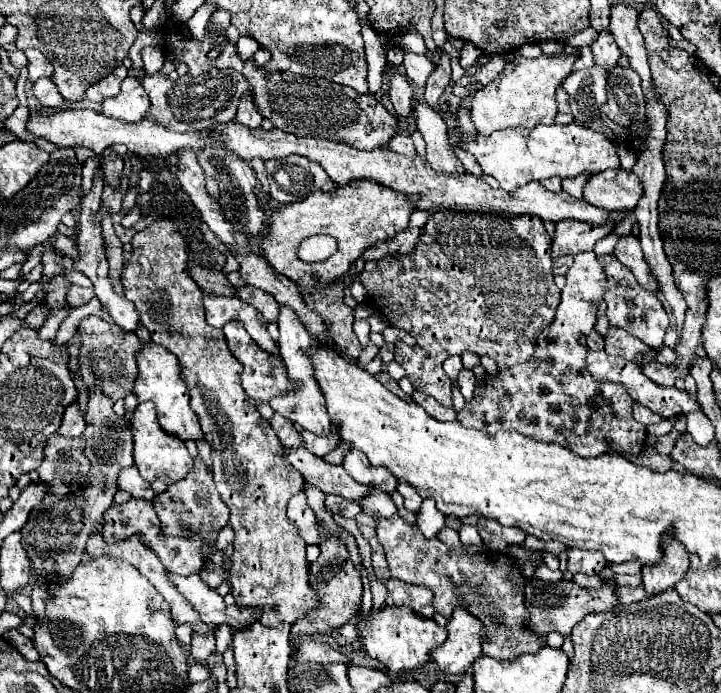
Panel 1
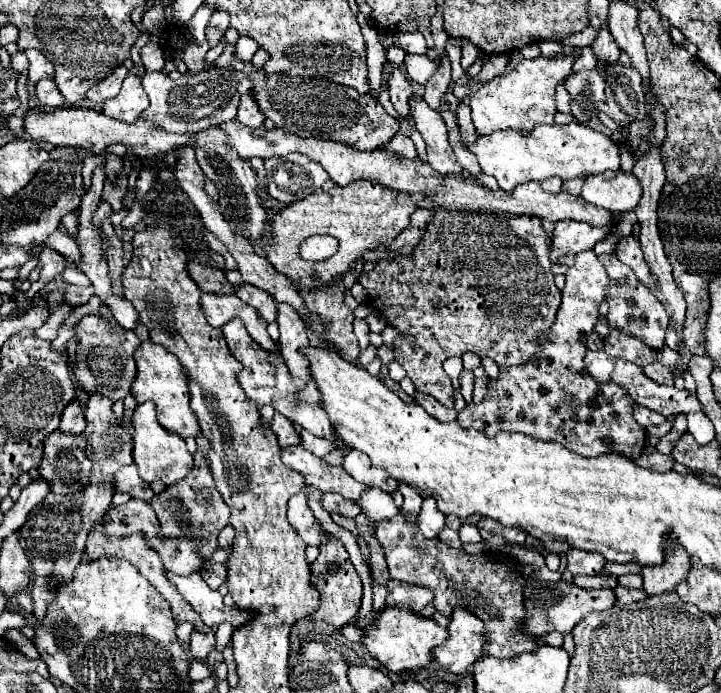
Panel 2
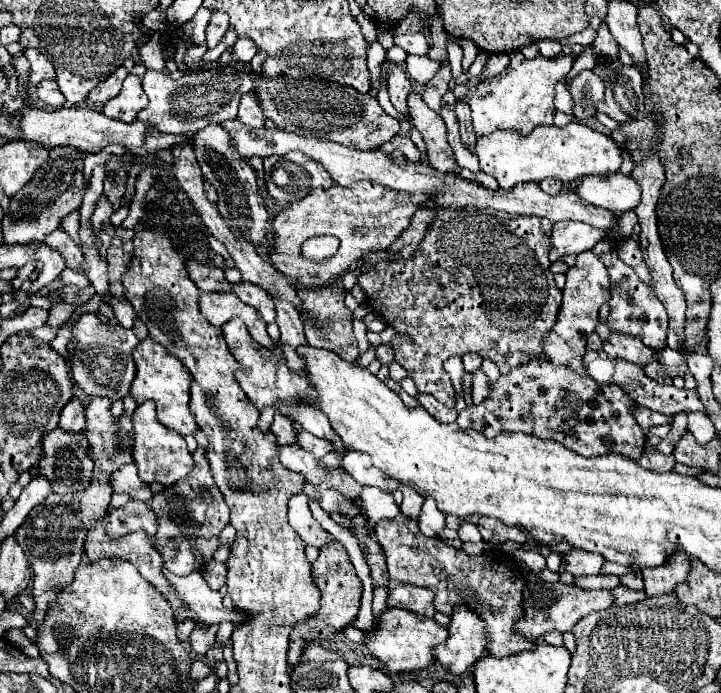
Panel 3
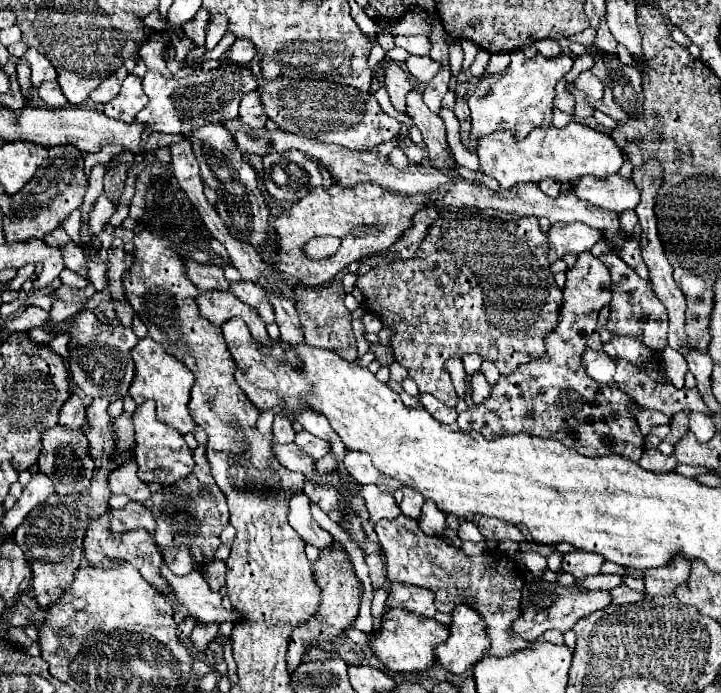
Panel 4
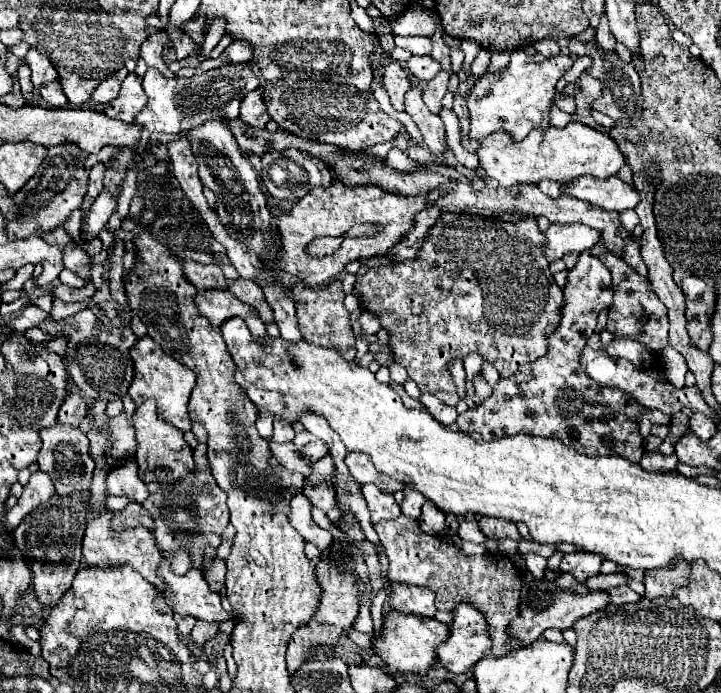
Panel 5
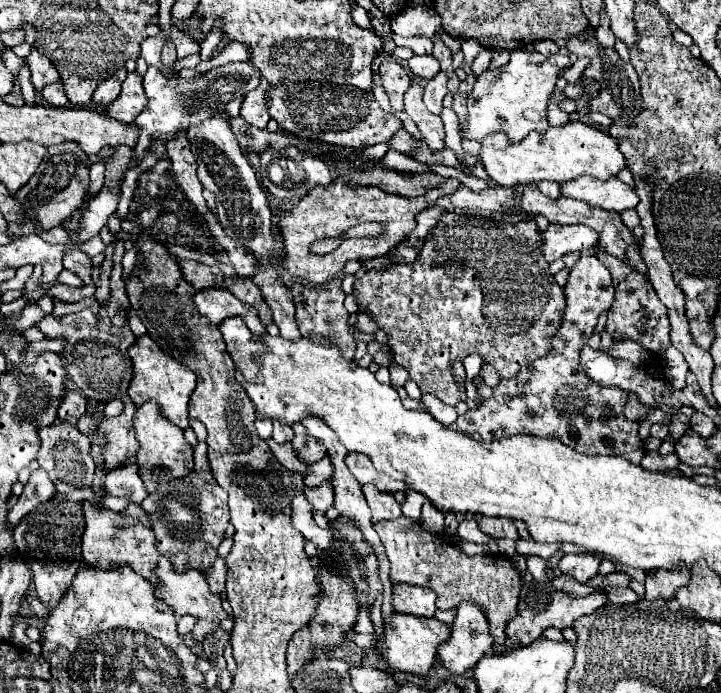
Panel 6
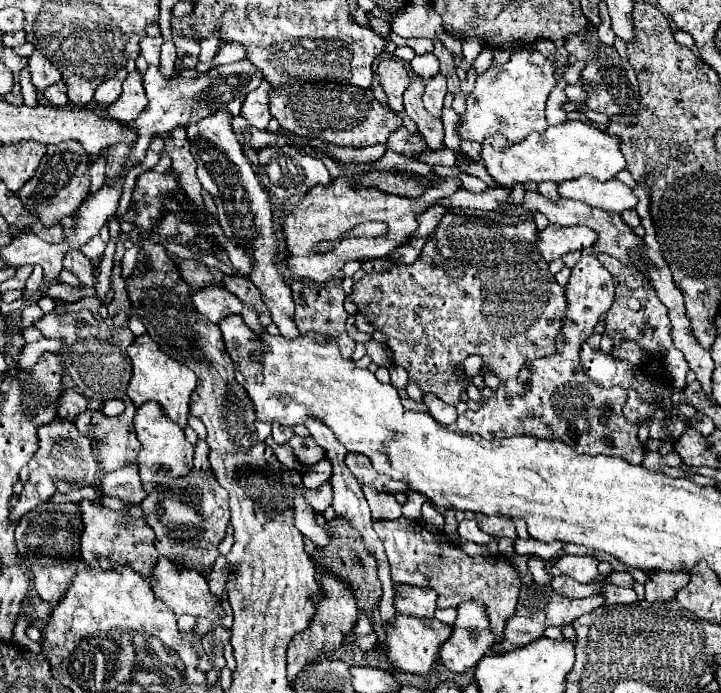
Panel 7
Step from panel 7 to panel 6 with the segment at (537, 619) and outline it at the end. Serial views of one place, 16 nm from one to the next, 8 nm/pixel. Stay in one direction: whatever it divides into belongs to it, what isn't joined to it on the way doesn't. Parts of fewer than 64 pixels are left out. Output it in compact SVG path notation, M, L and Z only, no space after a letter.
M532 582L532 584L524 584L522 592L520 592L520 604L518 604L518 616L514 620L510 620L506 634L508 634L508 642L520 642L520 644L532 644L536 638L542 636L542 632L546 628L558 628L564 630L568 626L574 624L574 620L578 620L580 616L592 614L598 608L606 606L608 596L604 592L592 592L588 596L570 596L566 592L556 592L556 588L550 582Z

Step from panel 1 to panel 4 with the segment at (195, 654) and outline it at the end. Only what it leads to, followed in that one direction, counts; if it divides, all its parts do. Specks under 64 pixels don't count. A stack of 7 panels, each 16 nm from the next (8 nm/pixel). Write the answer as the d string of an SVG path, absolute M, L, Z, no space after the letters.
M197 622L195 624L190 640L192 640L192 648L200 654L204 654L210 646L210 642L214 640L214 636L218 633L218 624L206 624L204 622Z

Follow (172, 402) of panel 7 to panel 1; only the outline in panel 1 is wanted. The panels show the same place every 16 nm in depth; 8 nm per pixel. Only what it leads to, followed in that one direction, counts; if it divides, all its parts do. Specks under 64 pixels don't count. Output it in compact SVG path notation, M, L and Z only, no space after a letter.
M148 342L142 346L142 350L136 354L138 360L138 380L134 386L134 394L138 396L140 402L152 400L156 404L156 414L158 414L158 422L164 428L166 434L176 436L180 440L202 440L202 430L200 430L200 422L196 412L192 412L190 408L190 396L188 396L188 388L184 384L184 380L180 380L180 368L176 368L176 356L172 356L172 352L164 350L162 346Z

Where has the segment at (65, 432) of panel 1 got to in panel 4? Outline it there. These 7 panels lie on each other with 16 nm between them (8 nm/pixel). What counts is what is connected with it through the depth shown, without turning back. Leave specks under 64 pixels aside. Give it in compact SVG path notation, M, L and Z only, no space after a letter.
M72 394L70 400L60 410L60 426L70 430L80 430L84 426L84 420L86 420L84 402L76 394Z

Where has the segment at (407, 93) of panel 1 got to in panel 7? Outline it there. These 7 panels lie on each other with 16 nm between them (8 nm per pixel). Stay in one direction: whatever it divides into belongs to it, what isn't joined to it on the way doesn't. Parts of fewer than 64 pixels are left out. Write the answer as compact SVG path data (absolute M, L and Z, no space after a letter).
M392 56L382 58L378 64L378 78L388 96L390 108L402 112L402 94L408 88L408 70L404 68L404 64Z

